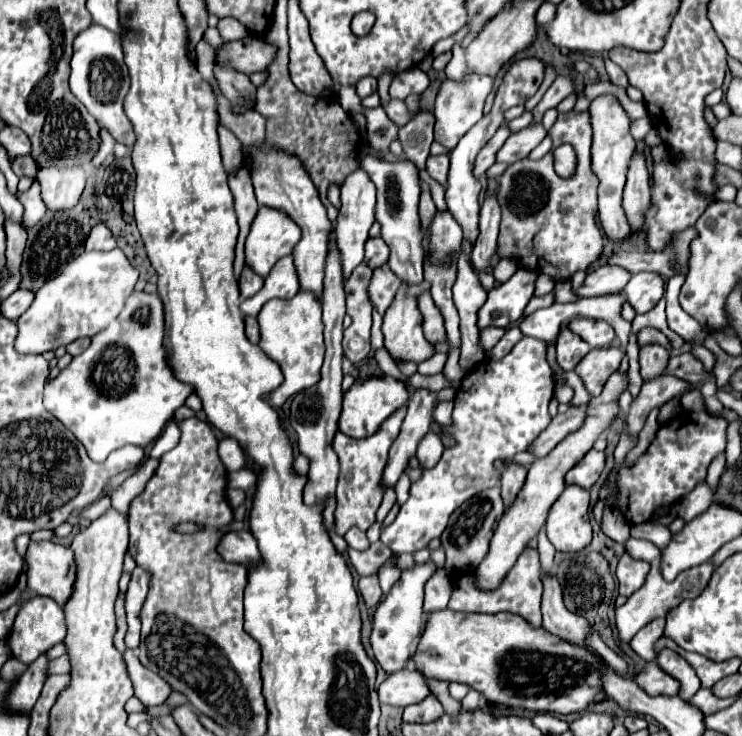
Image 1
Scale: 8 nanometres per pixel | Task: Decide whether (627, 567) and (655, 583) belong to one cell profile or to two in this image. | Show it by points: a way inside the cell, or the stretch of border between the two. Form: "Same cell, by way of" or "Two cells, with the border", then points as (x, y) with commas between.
Two cells, with the border (625, 552), (634, 559), (644, 560), (650, 564), (650, 572), (642, 587), (627, 598)

